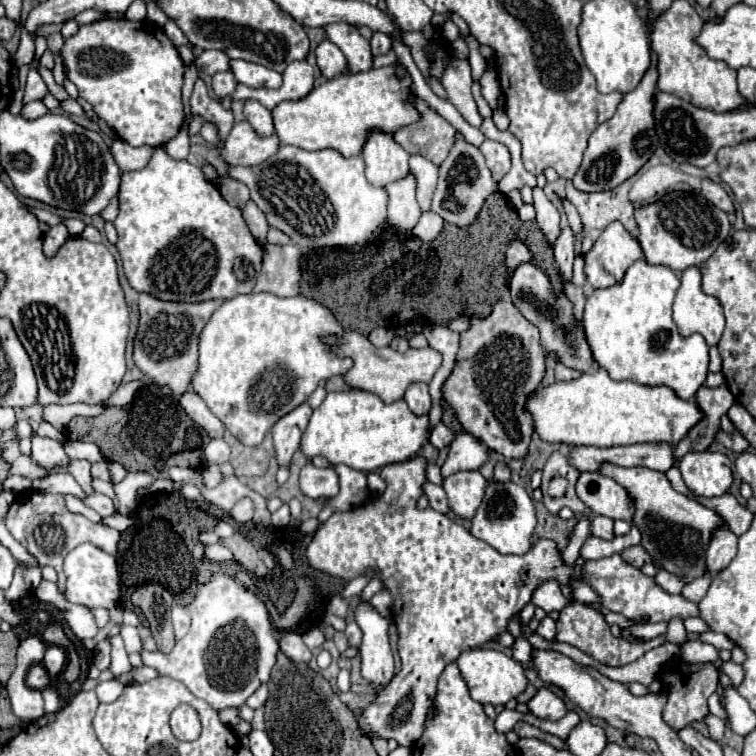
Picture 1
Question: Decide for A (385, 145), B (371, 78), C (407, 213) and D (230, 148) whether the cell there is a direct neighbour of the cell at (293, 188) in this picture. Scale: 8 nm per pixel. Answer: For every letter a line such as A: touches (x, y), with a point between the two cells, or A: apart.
A: touches (365, 174)
B: touches (319, 149)
C: touches (386, 204)
D: touches (258, 163)

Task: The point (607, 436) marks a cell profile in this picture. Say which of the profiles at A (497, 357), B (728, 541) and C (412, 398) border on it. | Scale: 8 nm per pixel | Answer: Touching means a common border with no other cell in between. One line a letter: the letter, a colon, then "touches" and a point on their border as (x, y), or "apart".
A: touches (528, 410)
B: apart
C: apart

